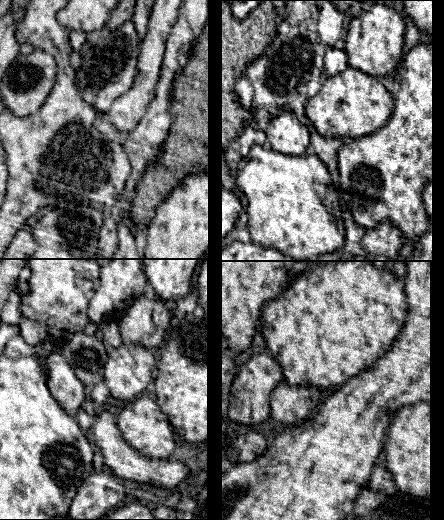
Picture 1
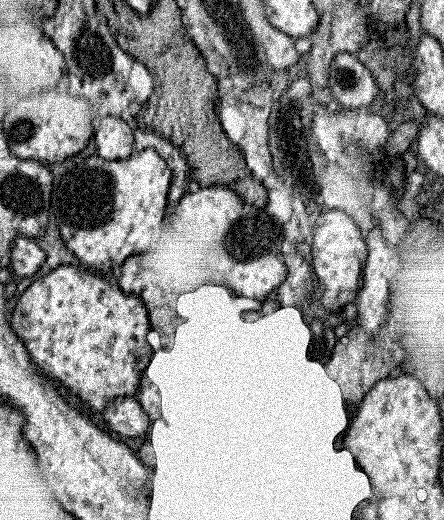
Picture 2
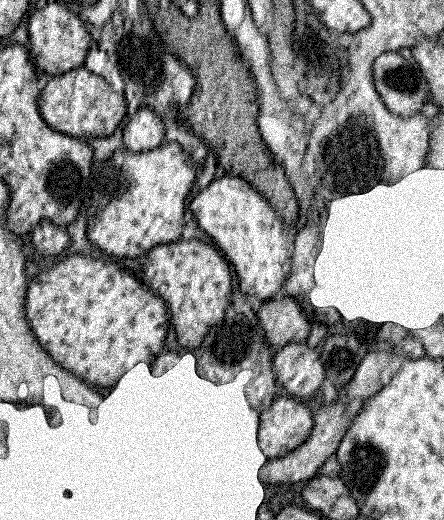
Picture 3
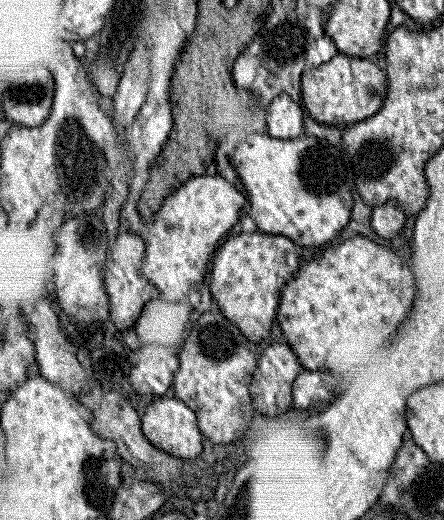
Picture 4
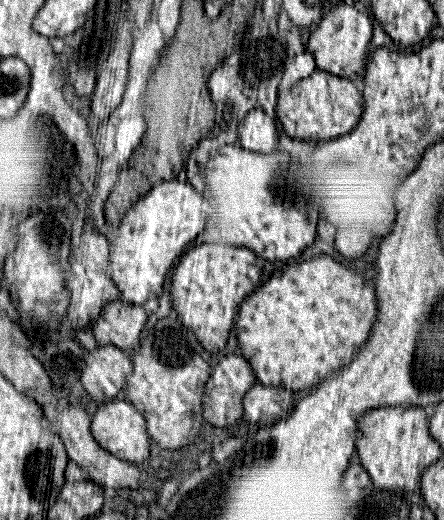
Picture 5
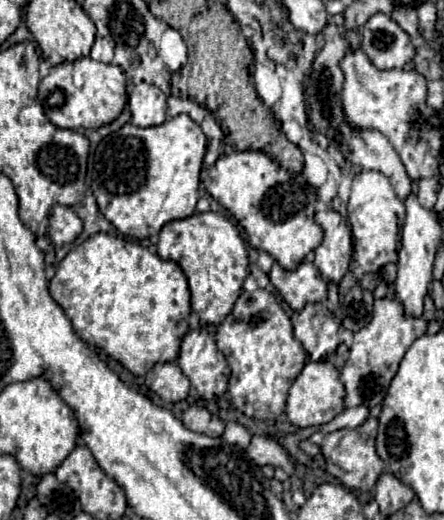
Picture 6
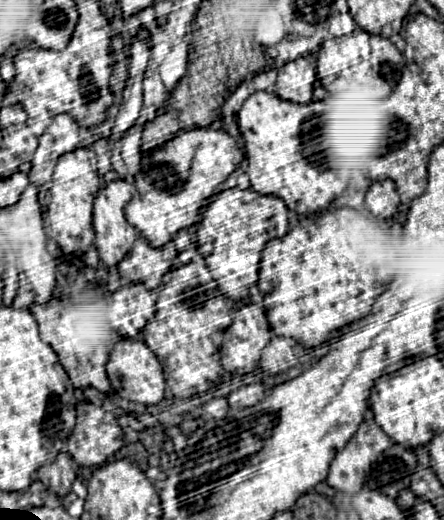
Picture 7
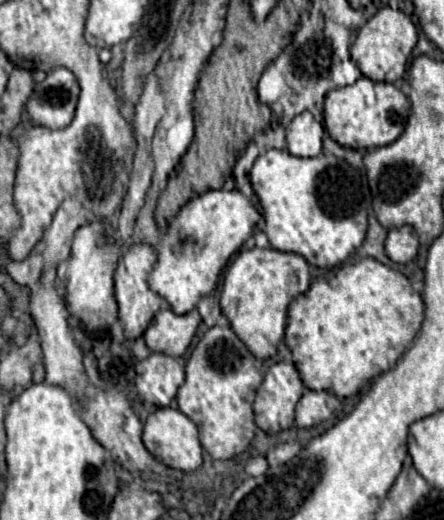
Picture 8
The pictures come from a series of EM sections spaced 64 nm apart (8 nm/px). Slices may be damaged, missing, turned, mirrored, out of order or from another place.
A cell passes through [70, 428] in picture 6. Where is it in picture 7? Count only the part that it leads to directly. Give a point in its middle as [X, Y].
[415, 403]

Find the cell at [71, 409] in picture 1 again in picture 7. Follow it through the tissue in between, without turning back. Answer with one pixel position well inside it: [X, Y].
[22, 224]

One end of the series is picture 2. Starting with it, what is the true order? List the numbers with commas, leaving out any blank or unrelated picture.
2, 6, 7, 8, 4, 5, 3, 1

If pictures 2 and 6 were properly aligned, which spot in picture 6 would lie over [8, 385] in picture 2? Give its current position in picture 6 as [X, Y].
[48, 353]

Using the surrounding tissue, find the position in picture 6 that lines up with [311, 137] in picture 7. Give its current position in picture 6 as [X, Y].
[133, 163]

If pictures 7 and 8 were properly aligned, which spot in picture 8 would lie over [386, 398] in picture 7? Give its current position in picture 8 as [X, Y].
[423, 441]

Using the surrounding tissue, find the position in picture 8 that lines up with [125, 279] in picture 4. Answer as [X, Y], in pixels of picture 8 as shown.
[137, 289]

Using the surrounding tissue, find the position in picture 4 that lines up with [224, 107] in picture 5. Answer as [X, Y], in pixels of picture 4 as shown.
[249, 98]

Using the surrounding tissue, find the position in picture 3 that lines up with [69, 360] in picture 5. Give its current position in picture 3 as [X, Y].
[335, 354]

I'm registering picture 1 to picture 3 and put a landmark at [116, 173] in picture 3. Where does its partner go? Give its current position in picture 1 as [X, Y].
[314, 174]

